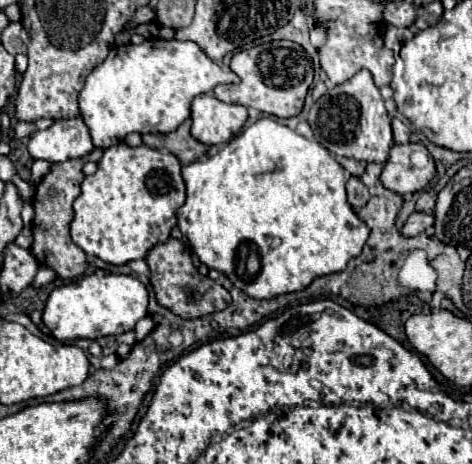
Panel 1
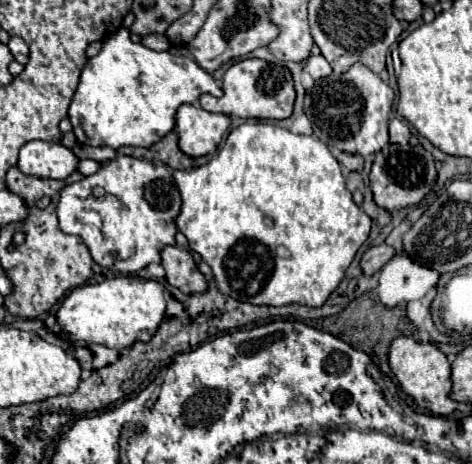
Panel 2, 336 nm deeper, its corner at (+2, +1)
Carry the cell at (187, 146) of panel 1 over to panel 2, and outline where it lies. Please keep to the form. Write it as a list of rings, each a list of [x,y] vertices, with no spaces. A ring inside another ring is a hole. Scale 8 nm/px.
[[[168,133],[162,141],[156,145],[142,149],[142,147],[120,147],[118,155],[130,155],[130,157],[140,157],[148,161],[160,161],[172,169],[190,169],[192,167],[192,157],[184,155],[178,147],[178,137],[176,133]]]

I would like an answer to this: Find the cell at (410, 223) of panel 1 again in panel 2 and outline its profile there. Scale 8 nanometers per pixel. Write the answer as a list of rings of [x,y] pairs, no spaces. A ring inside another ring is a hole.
[[[384,243],[378,247],[370,247],[360,259],[360,269],[364,271],[364,275],[374,275],[382,269],[384,263],[388,263],[388,259],[394,257],[394,253],[396,251]]]

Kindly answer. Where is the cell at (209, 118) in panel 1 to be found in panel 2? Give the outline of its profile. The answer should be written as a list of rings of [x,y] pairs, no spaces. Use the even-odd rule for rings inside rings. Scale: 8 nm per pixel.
[[[182,105],[176,111],[178,145],[188,157],[214,153],[230,127],[230,117],[210,113],[196,105]]]

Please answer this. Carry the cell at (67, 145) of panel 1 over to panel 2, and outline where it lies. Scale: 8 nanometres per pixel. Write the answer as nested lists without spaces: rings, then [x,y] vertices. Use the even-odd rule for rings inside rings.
[[[28,141],[20,149],[16,167],[30,177],[66,179],[70,173],[76,171],[78,159],[64,145],[48,141]]]

